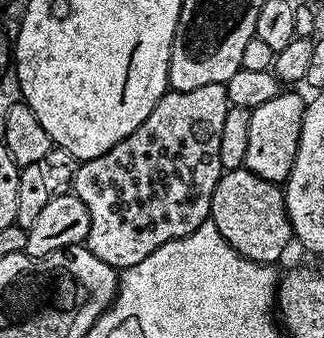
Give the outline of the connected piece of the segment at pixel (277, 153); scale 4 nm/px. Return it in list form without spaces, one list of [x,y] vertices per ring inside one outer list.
[[[282,90],[277,96],[270,98],[270,102],[262,102],[262,106],[252,109],[244,167],[258,174],[258,178],[283,185],[292,175],[294,158],[298,154],[305,107],[305,97],[300,97],[296,90]]]

